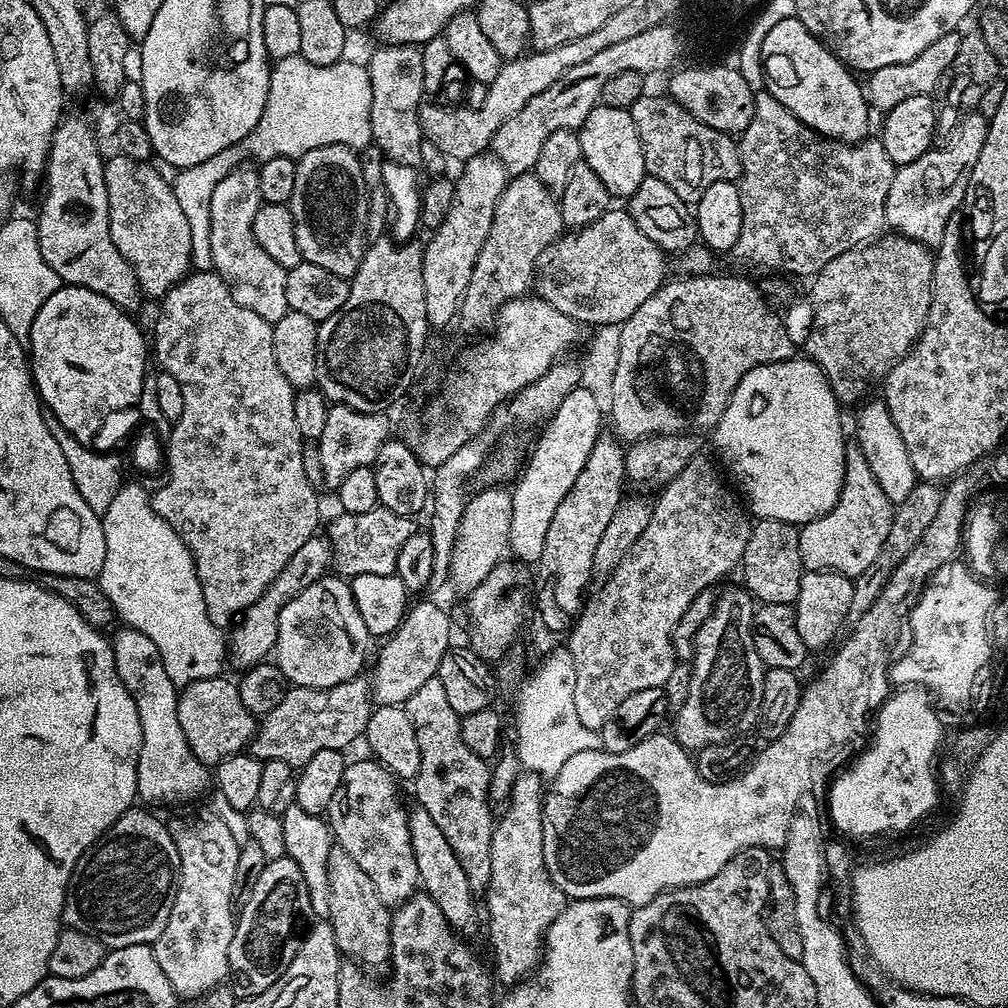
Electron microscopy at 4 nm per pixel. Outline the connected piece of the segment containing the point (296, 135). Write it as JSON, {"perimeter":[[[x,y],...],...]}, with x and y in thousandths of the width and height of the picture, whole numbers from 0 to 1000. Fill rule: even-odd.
{"perimeter":[[[297,55],[273,61],[268,67],[264,109],[260,109],[256,125],[252,125],[242,142],[228,145],[220,149],[220,153],[212,153],[212,157],[196,161],[196,165],[181,167],[174,172],[171,188],[188,223],[190,266],[195,270],[211,269],[208,254],[208,192],[212,192],[212,185],[216,185],[224,173],[239,166],[238,155],[247,151],[254,161],[261,161],[273,155],[296,157],[315,145],[338,143],[354,149],[363,147],[369,142],[368,96],[364,66],[360,63],[352,63],[348,58],[327,65],[312,65]]]}

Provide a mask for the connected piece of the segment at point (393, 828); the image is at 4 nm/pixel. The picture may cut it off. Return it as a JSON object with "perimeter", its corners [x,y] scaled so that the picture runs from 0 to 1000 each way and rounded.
{"perimeter":[[[364,753],[350,758],[348,755],[342,761],[339,776],[331,784],[331,792],[327,792],[323,813],[332,836],[359,859],[367,875],[371,875],[375,891],[383,898],[396,899],[410,889],[417,877],[415,855],[411,855],[407,839],[405,802],[397,795],[393,771],[372,753]]]}

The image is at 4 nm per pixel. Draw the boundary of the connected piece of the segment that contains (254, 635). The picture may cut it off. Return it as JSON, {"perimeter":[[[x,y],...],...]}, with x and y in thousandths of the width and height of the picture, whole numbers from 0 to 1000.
{"perimeter":[[[320,531],[309,532],[300,542],[300,546],[294,547],[292,554],[280,562],[280,566],[276,573],[268,579],[256,597],[252,601],[245,603],[241,609],[233,616],[232,622],[228,627],[228,634],[225,636],[224,643],[228,648],[228,655],[238,662],[238,665],[251,663],[253,659],[263,658],[267,654],[268,648],[273,644],[274,634],[276,633],[276,613],[278,603],[288,593],[300,589],[304,581],[315,577],[326,566],[329,560],[329,543],[325,541],[324,535]]]}

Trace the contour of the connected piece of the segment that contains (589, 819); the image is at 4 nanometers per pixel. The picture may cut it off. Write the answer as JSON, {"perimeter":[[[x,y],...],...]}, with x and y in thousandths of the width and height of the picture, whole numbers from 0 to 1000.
{"perimeter":[[[937,508],[937,512],[933,512],[933,516],[923,518],[923,522],[919,525],[919,530],[913,536],[911,547],[901,551],[883,569],[875,589],[871,589],[871,593],[867,593],[867,601],[863,601],[863,605],[859,605],[859,609],[848,612],[846,619],[849,620],[846,621],[845,628],[841,632],[838,630],[832,636],[832,639],[834,638],[833,644],[826,649],[825,659],[818,661],[817,668],[811,675],[806,675],[803,679],[801,676],[792,696],[792,704],[788,704],[788,712],[784,712],[784,720],[780,720],[780,724],[771,734],[761,735],[757,739],[759,742],[755,741],[751,745],[746,757],[734,769],[717,776],[696,772],[692,768],[690,755],[685,749],[684,743],[676,740],[666,729],[659,730],[660,728],[643,730],[637,736],[633,736],[633,740],[629,740],[629,744],[617,744],[617,748],[592,744],[590,746],[569,748],[569,752],[563,754],[562,760],[558,760],[558,764],[554,764],[554,768],[547,771],[546,777],[543,779],[540,788],[540,811],[538,812],[538,847],[542,851],[542,863],[546,867],[548,874],[559,883],[561,890],[566,891],[568,894],[609,891],[617,894],[621,899],[634,899],[645,895],[653,887],[662,885],[665,881],[680,881],[686,877],[695,877],[704,871],[708,871],[708,867],[712,867],[712,863],[716,863],[716,859],[720,859],[720,855],[724,851],[731,849],[738,841],[777,842],[782,830],[782,820],[786,814],[786,810],[792,804],[793,798],[790,797],[797,792],[798,785],[801,784],[806,770],[811,770],[813,774],[818,773],[817,775],[828,771],[838,759],[848,754],[861,741],[863,733],[863,706],[861,710],[861,701],[865,698],[865,666],[876,657],[877,650],[881,647],[881,638],[893,627],[893,619],[895,623],[901,612],[905,610],[905,603],[916,589],[917,584],[921,582],[926,566],[941,559],[942,554],[947,553],[944,551],[947,550],[948,543],[951,545],[954,540],[953,528],[955,520],[952,517],[952,508],[944,508],[944,516],[940,516],[940,508]]]}

